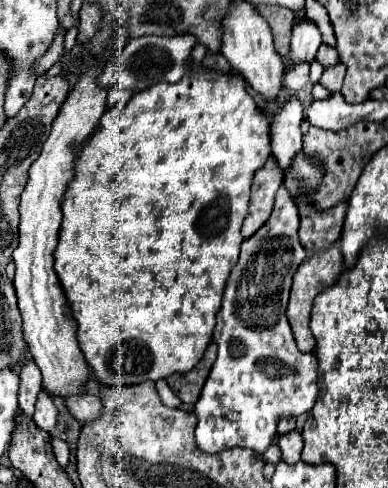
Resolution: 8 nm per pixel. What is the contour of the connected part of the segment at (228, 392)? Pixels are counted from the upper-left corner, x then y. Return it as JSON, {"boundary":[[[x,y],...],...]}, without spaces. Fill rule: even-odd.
{"boundary":[[[284,186],[276,194],[274,210],[268,222],[252,234],[248,240],[242,242],[240,260],[232,268],[222,306],[216,314],[216,328],[214,328],[214,342],[218,344],[218,358],[210,370],[210,376],[200,392],[200,398],[194,406],[194,414],[198,418],[196,426],[196,444],[204,454],[218,454],[222,450],[230,450],[234,446],[252,448],[258,454],[264,454],[276,438],[278,420],[284,416],[300,416],[310,412],[318,398],[318,360],[312,352],[302,354],[294,342],[288,318],[286,318],[286,304],[290,294],[292,276],[298,270],[300,262],[306,258],[306,250],[298,242],[298,214],[292,196],[284,190]],[[266,270],[270,270],[270,278],[266,278]]]}

